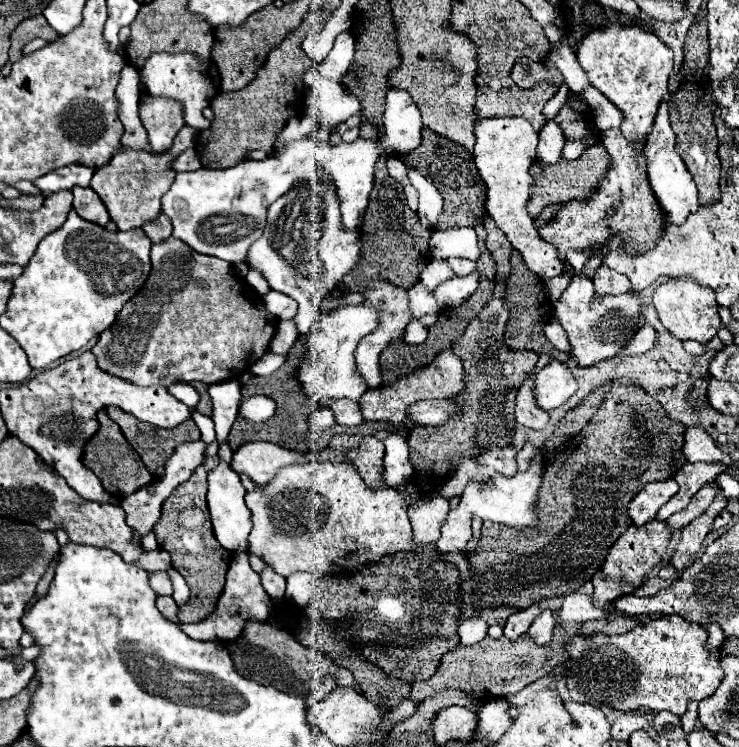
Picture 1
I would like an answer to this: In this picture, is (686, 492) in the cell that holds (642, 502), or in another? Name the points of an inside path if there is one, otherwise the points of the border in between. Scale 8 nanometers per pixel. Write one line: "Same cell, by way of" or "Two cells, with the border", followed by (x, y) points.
Two cells, with the border (655, 519), (658, 510), (664, 504), (666, 504), (666, 502), (669, 502), (672, 496), (675, 496), (678, 493), (679, 486), (674, 477)

